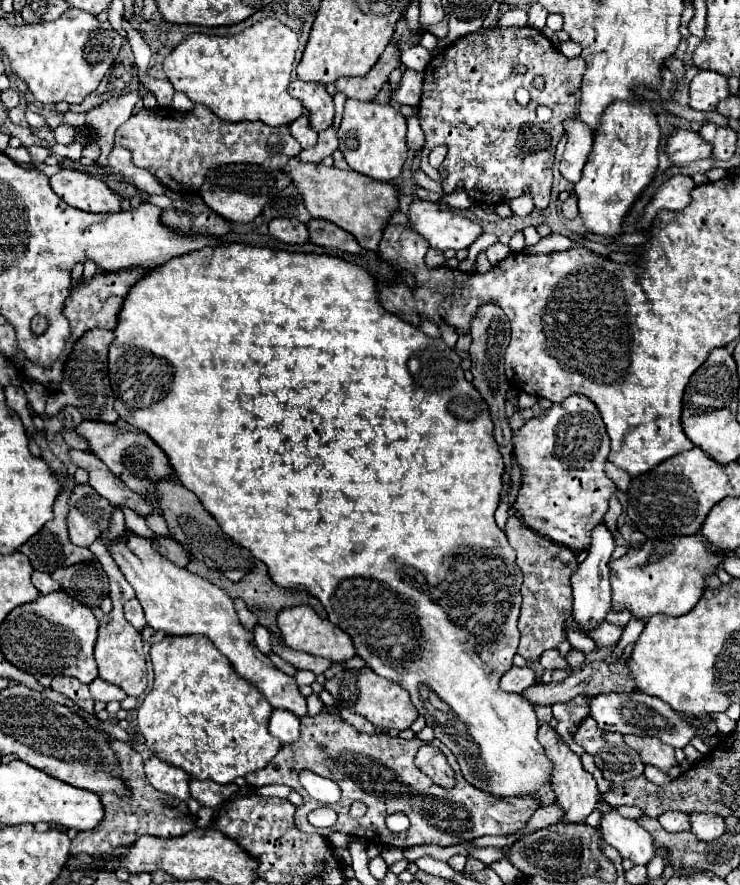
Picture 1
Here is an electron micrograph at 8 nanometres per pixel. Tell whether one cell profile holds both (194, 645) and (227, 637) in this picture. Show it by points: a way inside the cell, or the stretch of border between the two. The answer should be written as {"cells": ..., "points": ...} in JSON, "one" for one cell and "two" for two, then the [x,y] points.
{"cells":"two","points":[[165,636],[202,635],[208,637],[216,645],[216,648],[228,658],[231,667],[253,686]]}

